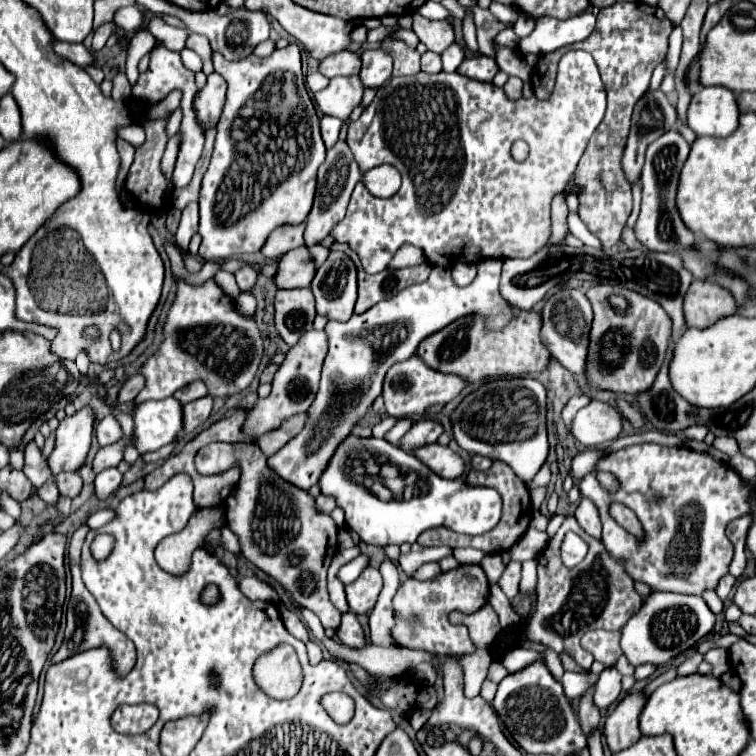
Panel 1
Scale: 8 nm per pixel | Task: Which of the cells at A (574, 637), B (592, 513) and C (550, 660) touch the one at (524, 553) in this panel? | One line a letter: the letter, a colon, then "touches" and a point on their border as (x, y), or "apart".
A: touches (544, 549)
B: apart
C: apart

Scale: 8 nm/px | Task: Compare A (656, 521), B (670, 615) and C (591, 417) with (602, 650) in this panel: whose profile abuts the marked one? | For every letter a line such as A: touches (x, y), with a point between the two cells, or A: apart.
A: apart
B: touches (619, 643)
C: apart

